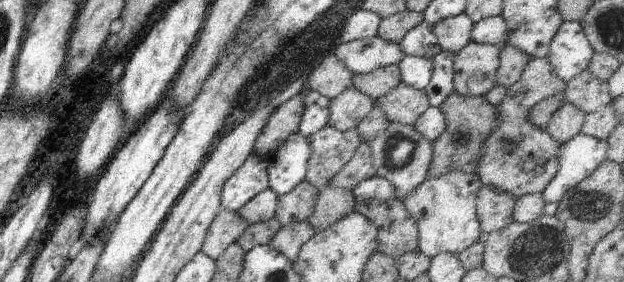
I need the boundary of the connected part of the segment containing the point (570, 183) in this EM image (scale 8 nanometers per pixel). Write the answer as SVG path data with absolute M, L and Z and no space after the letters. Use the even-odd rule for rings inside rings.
M580 132L558 150L558 172L541 193L544 202L559 203L567 190L578 186L607 160L608 144Z

